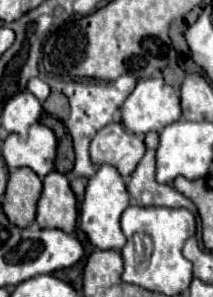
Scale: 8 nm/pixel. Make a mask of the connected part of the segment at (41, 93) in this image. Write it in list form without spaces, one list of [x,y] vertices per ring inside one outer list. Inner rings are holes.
[[[30,78],[30,82],[28,82],[28,90],[30,90],[40,102],[44,102],[44,100],[48,98],[48,94],[50,94],[48,84],[46,84],[44,80],[40,80],[40,78]]]

